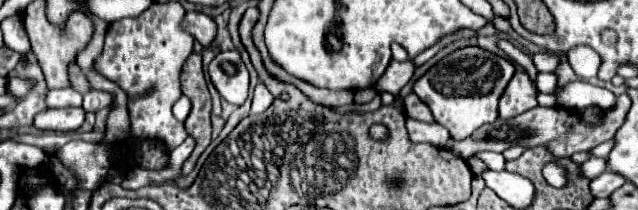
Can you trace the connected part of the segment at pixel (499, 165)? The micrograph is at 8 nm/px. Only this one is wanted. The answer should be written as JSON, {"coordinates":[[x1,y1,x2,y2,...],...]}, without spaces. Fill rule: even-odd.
{"coordinates":[[478,153,478,157,482,161,488,163,490,169,496,169,496,171,504,171,504,165,506,165,506,159,502,153]]}

